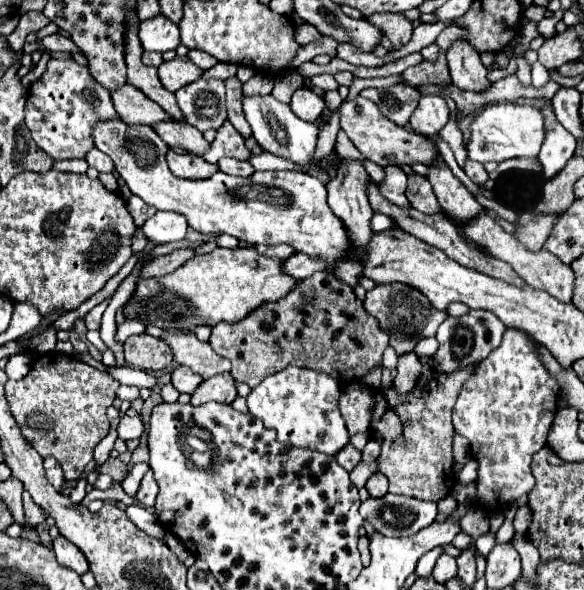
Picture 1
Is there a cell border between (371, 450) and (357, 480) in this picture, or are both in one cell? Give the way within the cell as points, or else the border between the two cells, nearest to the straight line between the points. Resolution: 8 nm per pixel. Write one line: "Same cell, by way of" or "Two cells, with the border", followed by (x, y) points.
Two cells, with the border (360, 463), (367, 464), (377, 461)

